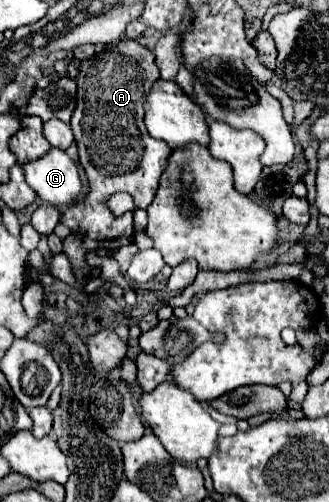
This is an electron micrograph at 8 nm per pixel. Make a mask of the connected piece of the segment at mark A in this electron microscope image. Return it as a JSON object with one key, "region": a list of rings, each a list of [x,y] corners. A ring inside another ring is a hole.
{"region":[[[120,40],[120,44],[116,46],[114,52],[102,52],[96,54],[88,60],[84,60],[80,64],[80,72],[78,72],[78,96],[76,96],[76,110],[72,114],[70,126],[74,132],[74,140],[78,144],[78,154],[80,154],[80,164],[86,170],[88,182],[90,182],[90,192],[84,198],[84,202],[78,202],[74,206],[70,206],[64,214],[62,214],[62,224],[66,224],[68,228],[74,228],[72,236],[64,238],[64,252],[70,256],[74,274],[80,282],[86,280],[90,266],[86,264],[84,256],[86,250],[118,250],[122,246],[132,244],[132,236],[134,236],[134,228],[132,228],[132,218],[134,212],[126,212],[122,216],[114,216],[112,210],[108,208],[108,200],[112,194],[116,192],[128,192],[134,198],[134,206],[136,208],[148,208],[150,202],[156,196],[158,190],[158,180],[160,174],[166,170],[168,164],[168,156],[170,156],[170,146],[162,140],[150,138],[146,126],[144,126],[144,104],[148,100],[148,94],[152,90],[152,84],[160,78],[154,54],[138,44],[136,40]],[[84,230],[86,234],[80,236],[78,232]]]}

